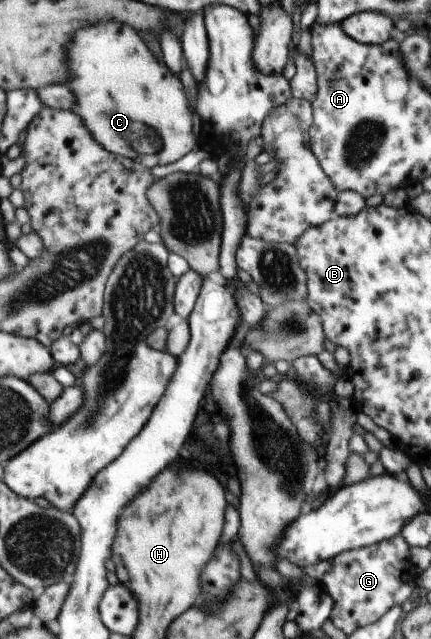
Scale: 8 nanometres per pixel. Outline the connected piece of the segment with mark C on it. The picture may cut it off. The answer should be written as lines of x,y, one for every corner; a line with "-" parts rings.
106,21
88,29
82,29
70,45
70,87
78,95
77,106
73,109
79,113
91,129
94,137
110,152
130,157
138,164
144,161
143,168
153,165
174,163
194,147
198,137
193,133
193,112
184,97
180,81
168,73
168,69
152,57
142,39
126,25

